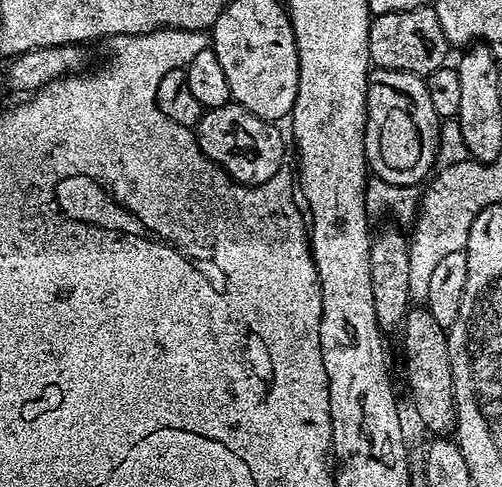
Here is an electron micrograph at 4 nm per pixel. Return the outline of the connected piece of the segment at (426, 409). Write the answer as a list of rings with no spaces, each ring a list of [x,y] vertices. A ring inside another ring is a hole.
[[[414,306],[404,317],[406,337],[402,340],[402,352],[406,355],[406,388],[410,391],[410,400],[414,403],[414,412],[418,420],[426,424],[432,434],[450,434],[455,431],[458,422],[456,390],[452,378],[452,362],[448,350],[448,332],[432,318],[425,306]]]

